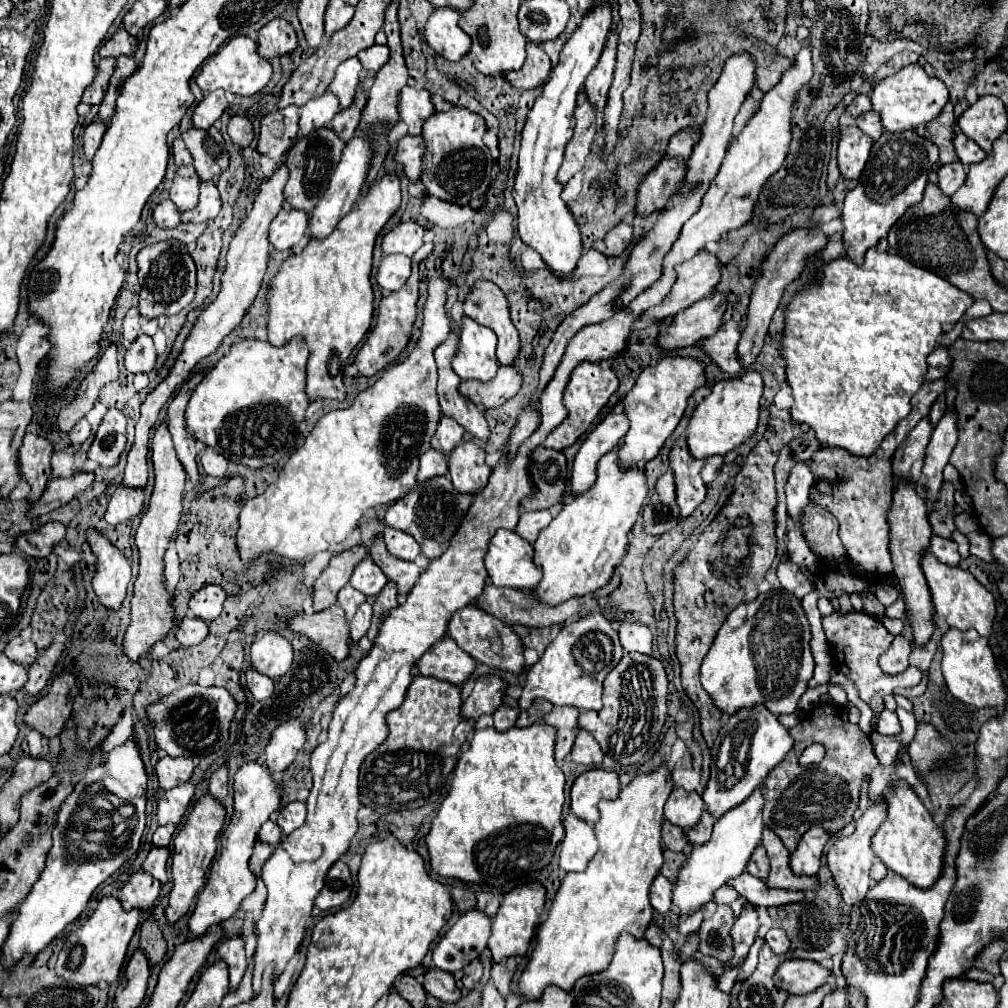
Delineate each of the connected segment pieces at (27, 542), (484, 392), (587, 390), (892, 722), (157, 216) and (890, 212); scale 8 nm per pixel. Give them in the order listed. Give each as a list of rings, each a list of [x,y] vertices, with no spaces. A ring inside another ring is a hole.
[[[50,521],[44,527],[40,527],[34,533],[20,535],[16,541],[16,547],[22,549],[30,557],[48,557],[52,555],[54,547],[66,537],[66,527],[62,523]]]
[[[500,367],[498,375],[488,381],[462,381],[460,383],[460,395],[464,395],[468,401],[478,405],[480,409],[496,409],[504,405],[508,399],[512,399],[522,385],[522,377],[514,367]]]
[[[580,363],[572,375],[570,375],[570,383],[564,391],[564,405],[568,409],[568,417],[562,425],[556,427],[556,431],[552,431],[546,441],[544,447],[556,449],[556,451],[564,451],[566,447],[574,445],[582,433],[586,433],[586,429],[592,425],[592,421],[596,419],[596,415],[602,411],[602,407],[608,403],[610,395],[618,389],[618,379],[614,375],[612,369],[602,367],[600,363]]]
[[[884,709],[882,715],[880,715],[880,721],[878,721],[878,733],[882,735],[898,735],[900,733],[900,721],[898,721],[898,715],[894,711],[888,711]]]
[[[164,199],[162,203],[158,203],[154,207],[152,217],[154,217],[154,223],[162,229],[172,229],[180,223],[180,211],[176,209],[176,205],[170,199]]]
[[[904,131],[904,133],[882,133],[878,141],[874,141],[870,159],[860,175],[858,185],[848,191],[844,199],[844,233],[842,243],[846,245],[846,257],[852,263],[862,263],[868,249],[876,247],[882,237],[890,231],[890,227],[902,217],[902,213],[922,199],[928,173],[938,163],[938,147],[924,139],[924,133]]]

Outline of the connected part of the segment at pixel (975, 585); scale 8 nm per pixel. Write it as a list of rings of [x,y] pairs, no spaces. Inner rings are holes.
[[[926,553],[922,557],[922,569],[928,579],[928,587],[932,591],[936,615],[944,619],[950,627],[956,627],[960,631],[968,631],[970,627],[974,627],[982,637],[990,637],[992,621],[996,617],[996,599],[992,599],[992,593],[984,585],[980,585],[972,573],[960,567],[944,565],[932,553]]]

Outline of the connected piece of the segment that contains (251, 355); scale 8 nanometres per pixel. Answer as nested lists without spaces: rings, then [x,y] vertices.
[[[294,337],[288,341],[288,345],[282,347],[274,347],[260,339],[238,341],[194,389],[186,409],[188,431],[208,447],[222,453],[226,459],[252,469],[274,465],[280,461],[280,453],[294,453],[310,435],[304,419],[304,413],[310,405],[306,395],[306,359],[308,347],[304,345],[302,337]]]

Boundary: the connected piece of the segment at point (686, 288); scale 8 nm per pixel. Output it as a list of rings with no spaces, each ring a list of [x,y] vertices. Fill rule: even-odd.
[[[698,253],[694,259],[676,267],[678,279],[672,291],[664,297],[664,301],[644,315],[652,315],[656,319],[672,317],[680,309],[694,305],[700,299],[706,299],[714,293],[720,277],[722,277],[722,261],[712,253]]]

